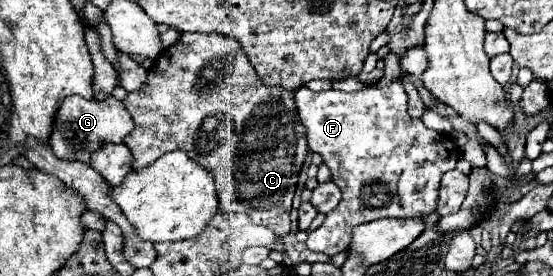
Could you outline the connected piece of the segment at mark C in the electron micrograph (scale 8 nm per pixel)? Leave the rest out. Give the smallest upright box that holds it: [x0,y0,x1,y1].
[123,32,307,240]

